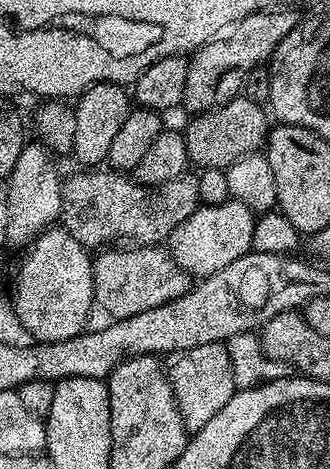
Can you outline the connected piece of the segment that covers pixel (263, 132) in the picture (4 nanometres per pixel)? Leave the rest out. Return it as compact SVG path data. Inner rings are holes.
M240 96L230 98L220 106L196 114L190 120L185 137L187 151L194 165L208 166L211 170L222 171L232 166L241 156L256 153L266 143L269 133L268 111L252 98Z

